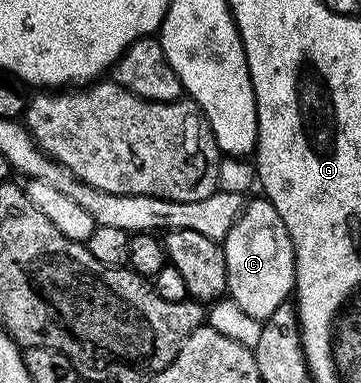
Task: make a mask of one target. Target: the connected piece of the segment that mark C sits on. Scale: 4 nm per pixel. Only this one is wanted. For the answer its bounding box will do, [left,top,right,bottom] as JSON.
[223,199,296,319]

